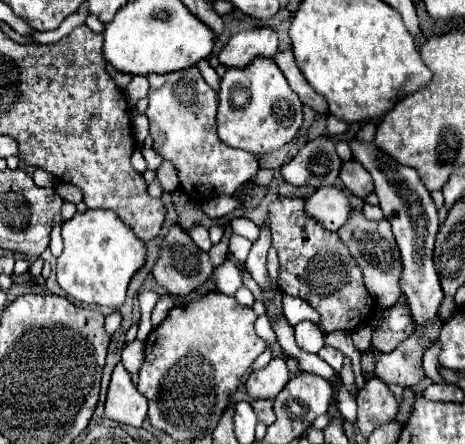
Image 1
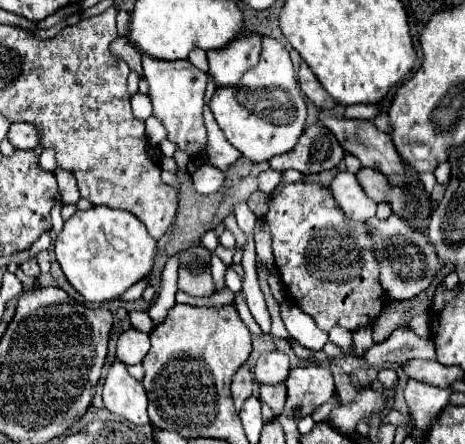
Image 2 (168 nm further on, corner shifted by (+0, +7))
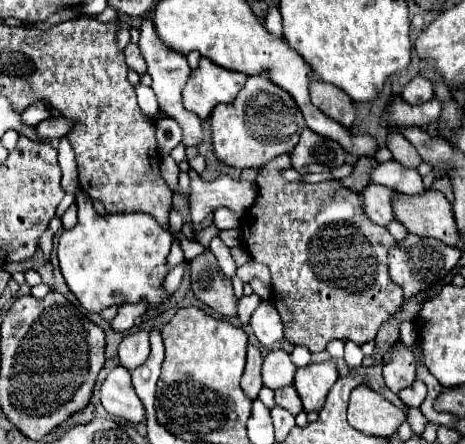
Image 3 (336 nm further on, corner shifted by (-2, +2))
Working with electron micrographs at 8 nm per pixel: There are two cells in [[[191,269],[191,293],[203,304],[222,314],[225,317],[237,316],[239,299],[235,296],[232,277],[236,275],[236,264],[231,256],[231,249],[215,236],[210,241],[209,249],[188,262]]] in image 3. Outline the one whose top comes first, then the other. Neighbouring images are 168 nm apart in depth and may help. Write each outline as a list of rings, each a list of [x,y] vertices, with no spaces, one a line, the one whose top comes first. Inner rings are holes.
[[[215,236],[210,241],[209,245],[210,252],[214,254],[216,257],[216,261],[218,262],[218,267],[225,275],[225,277],[232,279],[236,275],[236,264],[231,256],[231,249],[224,244],[222,240],[220,240],[219,236]]]
[[[210,249],[189,261],[188,266],[192,272],[190,292],[193,293],[193,296],[222,316],[237,316],[239,299],[235,296],[232,281],[222,273],[216,257],[210,252]]]

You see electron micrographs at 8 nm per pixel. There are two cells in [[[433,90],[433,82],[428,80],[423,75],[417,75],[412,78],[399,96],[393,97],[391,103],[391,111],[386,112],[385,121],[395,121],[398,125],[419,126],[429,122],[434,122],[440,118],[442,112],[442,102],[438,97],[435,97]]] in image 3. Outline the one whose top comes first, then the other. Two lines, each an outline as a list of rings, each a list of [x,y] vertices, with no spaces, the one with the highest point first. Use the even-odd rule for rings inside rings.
[[[417,75],[404,87],[399,96],[410,106],[417,106],[435,98],[434,92],[433,82],[423,75]]]
[[[394,96],[391,103],[391,111],[386,112],[385,121],[395,121],[398,125],[419,126],[434,122],[440,118],[442,102],[438,97],[432,98],[424,104],[410,106],[402,97]]]

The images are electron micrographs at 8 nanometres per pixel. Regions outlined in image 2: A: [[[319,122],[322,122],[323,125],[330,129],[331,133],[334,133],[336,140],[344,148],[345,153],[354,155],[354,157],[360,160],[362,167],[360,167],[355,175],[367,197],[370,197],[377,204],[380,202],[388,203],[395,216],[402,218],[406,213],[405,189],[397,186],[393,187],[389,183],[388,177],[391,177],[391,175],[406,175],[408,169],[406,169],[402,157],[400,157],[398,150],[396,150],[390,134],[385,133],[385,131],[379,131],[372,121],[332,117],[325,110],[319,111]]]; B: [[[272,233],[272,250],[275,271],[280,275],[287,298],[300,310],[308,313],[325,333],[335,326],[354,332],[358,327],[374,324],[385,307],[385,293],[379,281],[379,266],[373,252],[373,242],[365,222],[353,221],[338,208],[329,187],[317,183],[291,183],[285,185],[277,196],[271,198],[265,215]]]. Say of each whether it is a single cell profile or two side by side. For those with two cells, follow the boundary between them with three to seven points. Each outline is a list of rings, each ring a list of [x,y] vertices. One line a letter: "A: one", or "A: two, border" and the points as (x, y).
A: two, border (362, 166), (374, 168), (387, 178)
B: one

